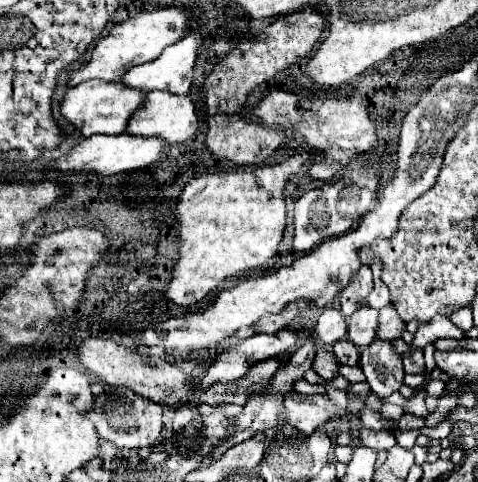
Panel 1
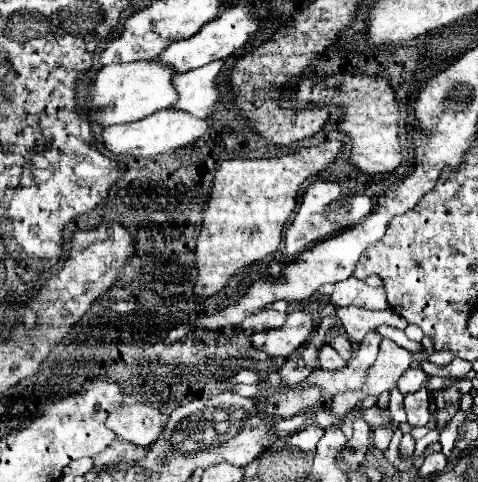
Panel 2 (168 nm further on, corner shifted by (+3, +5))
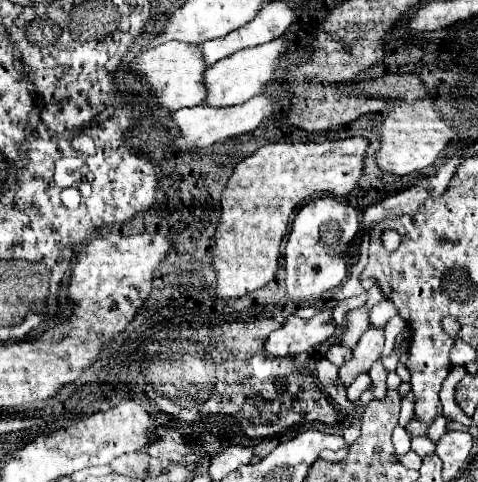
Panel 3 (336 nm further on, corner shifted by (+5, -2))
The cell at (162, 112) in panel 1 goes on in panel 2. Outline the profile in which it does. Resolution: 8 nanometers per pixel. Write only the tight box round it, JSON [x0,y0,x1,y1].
[173,60,225,118]

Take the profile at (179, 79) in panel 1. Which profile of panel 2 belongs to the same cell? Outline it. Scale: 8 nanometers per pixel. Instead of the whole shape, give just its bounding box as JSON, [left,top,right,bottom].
[157,4,261,74]

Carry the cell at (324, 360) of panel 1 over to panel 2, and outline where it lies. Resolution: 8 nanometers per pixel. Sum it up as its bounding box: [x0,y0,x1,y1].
[319,346,345,370]

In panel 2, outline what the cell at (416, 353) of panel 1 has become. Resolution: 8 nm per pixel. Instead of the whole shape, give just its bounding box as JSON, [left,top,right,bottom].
[397,369,426,395]

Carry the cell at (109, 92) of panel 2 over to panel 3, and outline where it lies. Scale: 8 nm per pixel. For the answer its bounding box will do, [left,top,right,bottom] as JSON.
[127,43,207,111]

